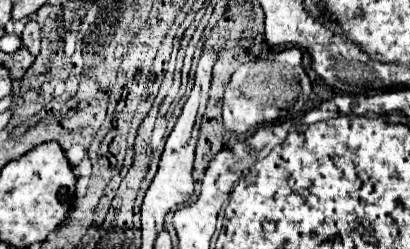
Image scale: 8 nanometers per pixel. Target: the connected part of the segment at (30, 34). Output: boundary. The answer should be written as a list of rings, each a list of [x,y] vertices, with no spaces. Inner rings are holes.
[[[30,20],[24,28],[24,32],[20,34],[20,40],[30,50],[32,56],[38,56],[38,52],[40,52],[40,26]]]

